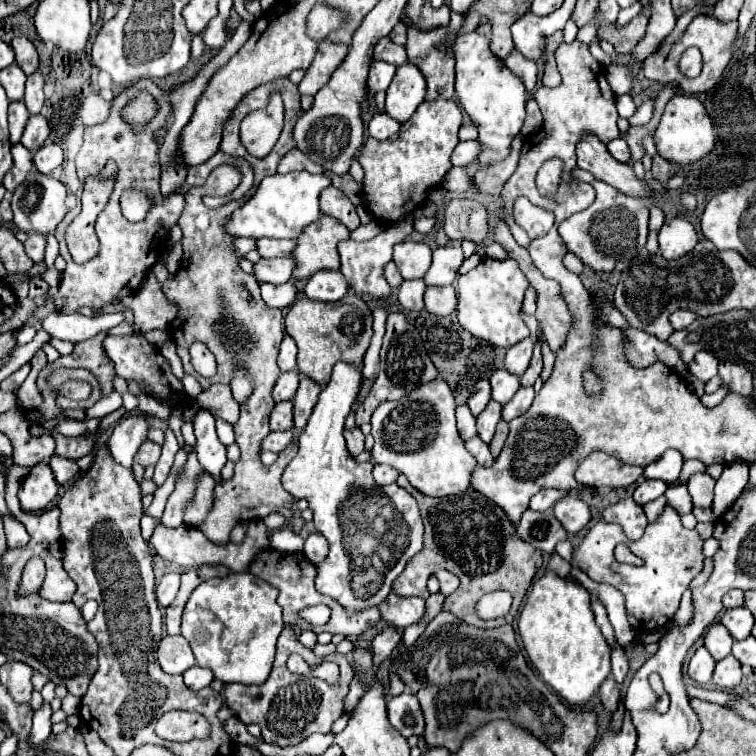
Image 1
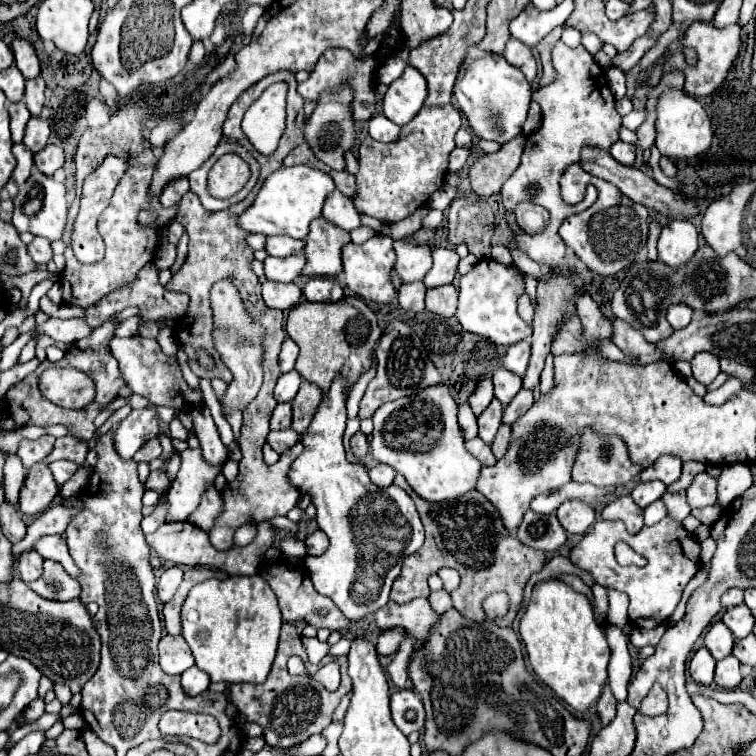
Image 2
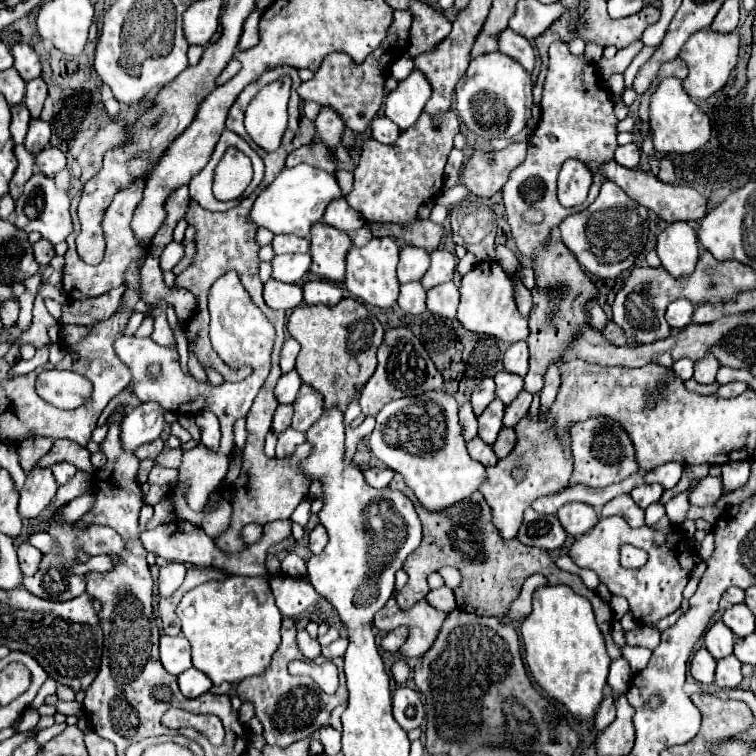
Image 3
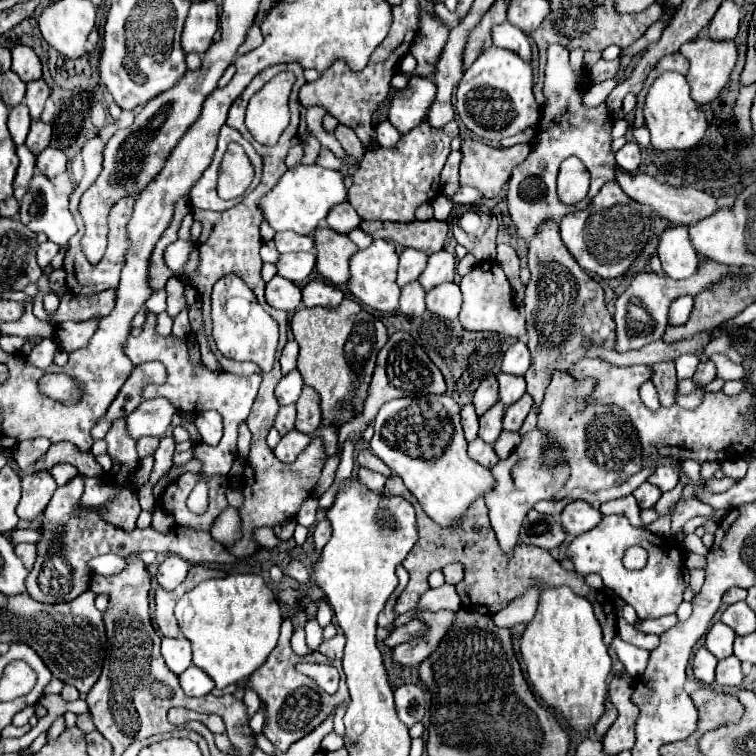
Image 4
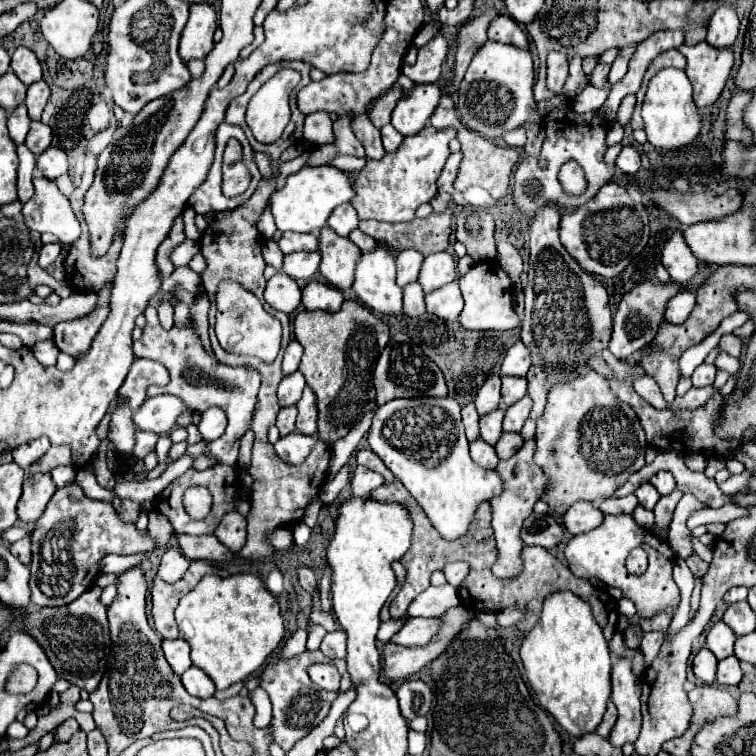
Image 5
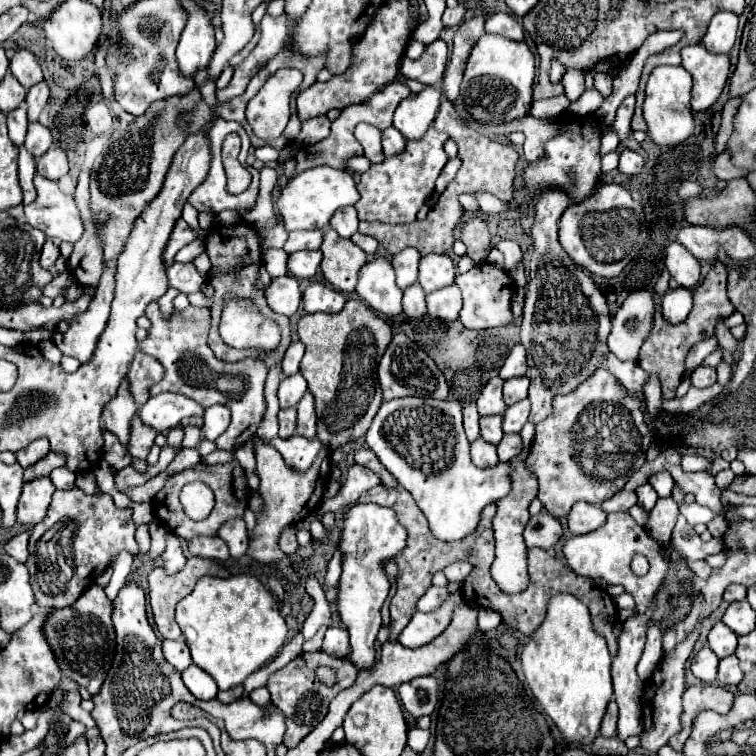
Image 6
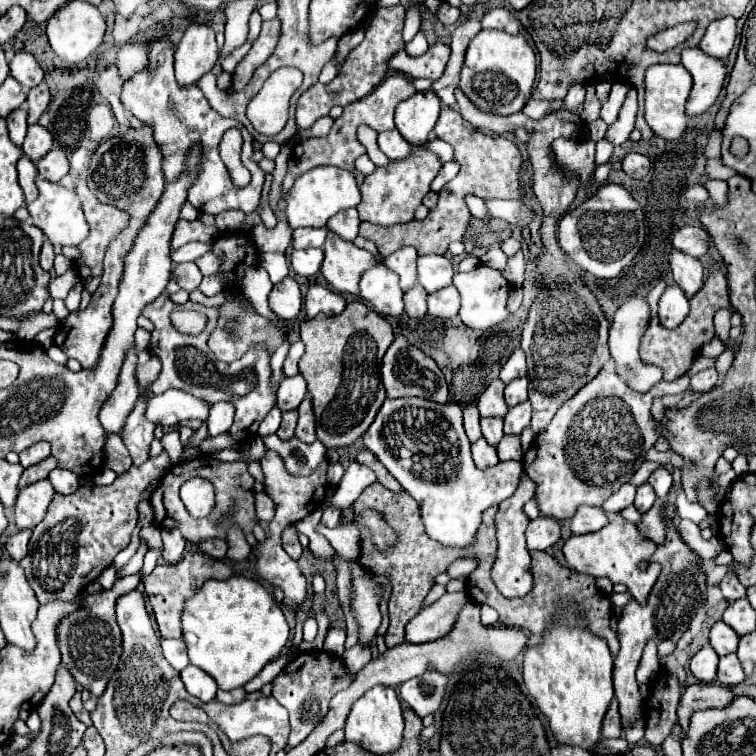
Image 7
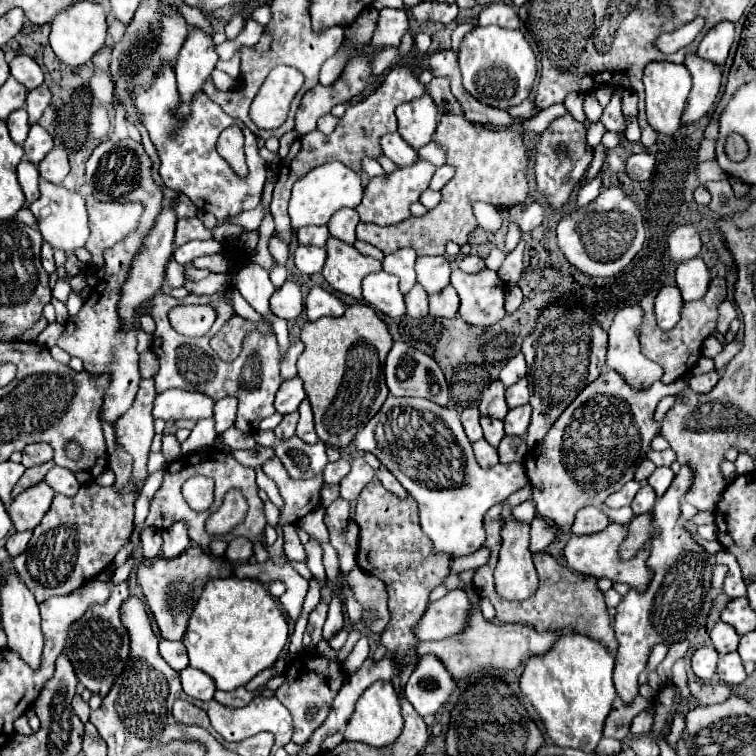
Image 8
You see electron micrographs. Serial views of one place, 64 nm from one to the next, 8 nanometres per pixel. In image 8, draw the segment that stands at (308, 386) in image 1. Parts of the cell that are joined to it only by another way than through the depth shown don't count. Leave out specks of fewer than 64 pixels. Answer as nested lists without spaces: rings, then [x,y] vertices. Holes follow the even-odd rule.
[[[304,400],[298,408],[300,412],[300,420],[298,420],[298,426],[296,426],[296,436],[302,438],[304,442],[308,444],[316,444],[318,442],[318,436],[314,432],[314,418],[312,418],[312,408],[310,408],[310,402]]]

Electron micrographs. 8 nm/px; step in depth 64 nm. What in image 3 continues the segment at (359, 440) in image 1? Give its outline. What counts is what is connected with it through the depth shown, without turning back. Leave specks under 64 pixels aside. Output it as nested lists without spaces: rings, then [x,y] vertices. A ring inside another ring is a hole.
[[[360,440],[360,442],[358,442],[358,448],[356,448],[356,454],[354,454],[354,458],[352,458],[352,462],[354,462],[356,466],[364,468],[364,466],[368,466],[368,464],[370,464],[370,460],[372,460],[370,450],[368,450],[366,442],[364,442],[364,440]]]

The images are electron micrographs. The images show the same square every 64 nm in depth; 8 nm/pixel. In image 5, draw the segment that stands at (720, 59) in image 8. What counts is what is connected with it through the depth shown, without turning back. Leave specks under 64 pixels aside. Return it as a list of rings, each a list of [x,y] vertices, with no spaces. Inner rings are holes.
[[[720,6],[720,10],[716,10],[716,14],[712,14],[708,22],[706,42],[716,48],[732,46],[738,36],[738,26],[740,26],[740,20],[734,6]]]

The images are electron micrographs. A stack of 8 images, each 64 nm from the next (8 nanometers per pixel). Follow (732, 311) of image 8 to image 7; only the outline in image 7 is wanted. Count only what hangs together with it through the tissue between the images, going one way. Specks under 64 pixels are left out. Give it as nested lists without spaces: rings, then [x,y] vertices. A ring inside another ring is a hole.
[[[718,310],[714,316],[714,326],[716,326],[716,336],[728,344],[730,340],[730,314],[732,310]]]

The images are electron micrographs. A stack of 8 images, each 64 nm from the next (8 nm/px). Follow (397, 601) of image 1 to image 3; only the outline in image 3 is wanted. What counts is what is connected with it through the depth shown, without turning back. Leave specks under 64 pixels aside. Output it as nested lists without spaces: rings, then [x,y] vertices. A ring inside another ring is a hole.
[[[394,596],[386,602],[386,606],[376,614],[374,618],[374,626],[378,630],[390,630],[396,626],[408,626],[410,634],[408,640],[404,642],[404,646],[400,648],[400,652],[408,658],[420,658],[424,654],[424,650],[428,650],[444,622],[446,614],[432,608],[426,600],[416,602],[412,608],[408,610],[400,610],[396,604]]]

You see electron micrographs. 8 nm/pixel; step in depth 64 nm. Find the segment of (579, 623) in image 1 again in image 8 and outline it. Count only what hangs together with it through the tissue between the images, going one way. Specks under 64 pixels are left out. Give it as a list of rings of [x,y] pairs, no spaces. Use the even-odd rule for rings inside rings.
[[[562,634],[546,654],[528,658],[520,688],[540,714],[554,744],[594,752],[602,738],[604,720],[616,698],[612,670],[614,658],[608,648],[584,634]]]

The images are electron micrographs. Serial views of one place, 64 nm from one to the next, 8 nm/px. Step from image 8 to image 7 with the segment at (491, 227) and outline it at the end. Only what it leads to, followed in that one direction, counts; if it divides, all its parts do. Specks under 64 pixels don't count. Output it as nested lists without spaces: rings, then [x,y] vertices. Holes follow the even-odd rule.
[[[469,195],[466,197],[466,204],[472,216],[483,220],[491,219],[483,199]]]

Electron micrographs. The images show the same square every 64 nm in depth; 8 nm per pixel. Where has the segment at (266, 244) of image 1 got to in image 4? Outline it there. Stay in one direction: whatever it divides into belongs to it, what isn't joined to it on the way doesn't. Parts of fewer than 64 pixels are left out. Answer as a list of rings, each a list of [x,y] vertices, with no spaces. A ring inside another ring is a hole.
[[[278,232],[274,236],[276,250],[280,254],[284,252],[310,252],[314,248],[314,238],[312,236],[300,236],[296,232]]]

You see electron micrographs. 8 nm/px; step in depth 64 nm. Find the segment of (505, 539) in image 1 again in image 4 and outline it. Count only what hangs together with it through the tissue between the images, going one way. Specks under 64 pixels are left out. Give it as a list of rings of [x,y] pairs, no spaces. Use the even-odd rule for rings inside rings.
[[[392,474],[390,478],[388,478],[388,482],[386,482],[386,486],[384,486],[384,494],[394,494],[394,496],[402,496],[402,498],[406,498],[406,500],[410,500],[412,504],[414,504],[414,496],[408,492],[408,488],[402,484],[402,478],[400,476],[396,476],[396,474]],[[482,496],[476,498],[476,502],[468,508],[464,520],[458,522],[456,526],[450,526],[450,528],[436,526],[436,522],[432,522],[432,518],[428,518],[424,514],[420,504],[414,504],[414,508],[416,508],[420,538],[418,538],[418,544],[408,554],[408,558],[402,562],[402,566],[410,574],[410,582],[408,582],[406,590],[402,590],[402,594],[398,596],[398,602],[394,606],[394,610],[398,614],[404,614],[404,612],[418,606],[420,596],[429,589],[428,576],[431,572],[444,568],[444,564],[460,562],[464,566],[464,580],[462,580],[462,584],[458,584],[458,596],[462,600],[464,610],[472,610],[472,612],[492,616],[492,614],[500,612],[504,606],[508,606],[516,596],[520,596],[534,582],[540,582],[542,588],[570,586],[576,594],[580,594],[584,598],[592,596],[590,604],[594,606],[594,614],[600,622],[600,626],[602,626],[604,642],[606,642],[606,646],[612,644],[612,640],[616,636],[614,600],[610,596],[606,596],[602,590],[598,592],[598,590],[586,586],[584,576],[564,570],[560,566],[560,562],[554,560],[550,556],[550,552],[544,550],[544,548],[521,544],[516,546],[511,556],[504,554],[504,550],[500,550],[500,546],[496,542],[496,534],[490,526],[488,508],[486,508]],[[598,596],[600,596],[600,602],[598,602]]]

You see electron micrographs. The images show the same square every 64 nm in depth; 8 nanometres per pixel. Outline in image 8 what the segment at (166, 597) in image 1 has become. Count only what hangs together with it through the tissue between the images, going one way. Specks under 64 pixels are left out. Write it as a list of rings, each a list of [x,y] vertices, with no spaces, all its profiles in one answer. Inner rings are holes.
[[[176,522],[168,530],[164,530],[162,538],[164,538],[164,548],[162,548],[164,558],[178,558],[190,544],[184,522]]]

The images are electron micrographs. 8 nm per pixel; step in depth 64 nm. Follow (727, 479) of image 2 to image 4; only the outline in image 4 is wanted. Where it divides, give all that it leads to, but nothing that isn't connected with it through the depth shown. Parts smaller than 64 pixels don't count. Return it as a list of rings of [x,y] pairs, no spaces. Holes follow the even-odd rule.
[[[728,460],[728,462],[722,462],[720,468],[722,468],[724,476],[728,476],[732,480],[742,480],[746,470],[748,470],[748,462],[744,462],[744,460]]]

